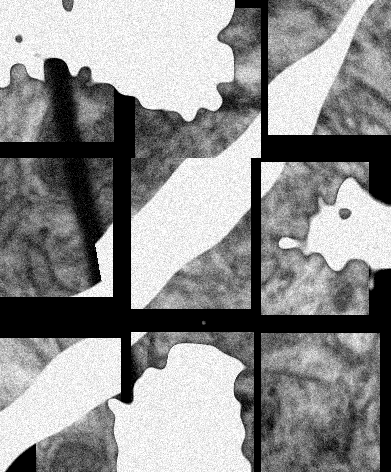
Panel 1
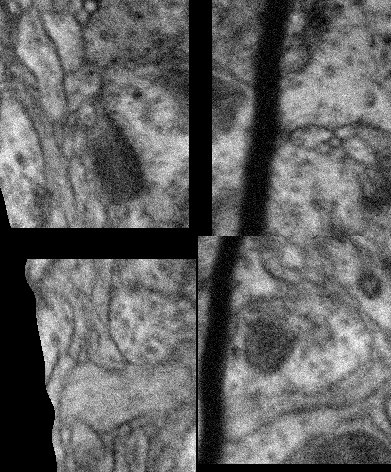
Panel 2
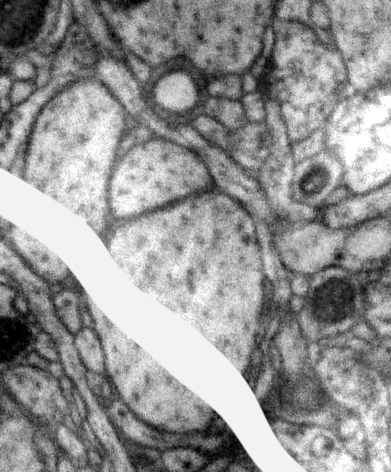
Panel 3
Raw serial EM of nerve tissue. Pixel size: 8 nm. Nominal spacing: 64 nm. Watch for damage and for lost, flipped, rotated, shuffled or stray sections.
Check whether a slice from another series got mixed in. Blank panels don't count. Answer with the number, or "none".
3

